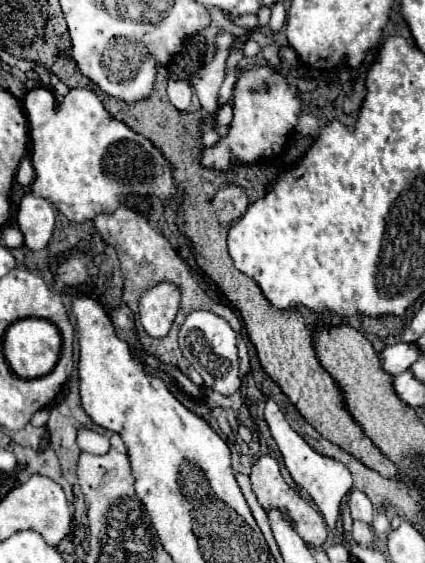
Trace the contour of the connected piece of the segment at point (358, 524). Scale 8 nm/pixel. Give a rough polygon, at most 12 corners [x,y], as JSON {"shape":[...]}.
{"shape":[[353,521],[353,539],[359,545],[373,543],[373,531],[363,521]]}

